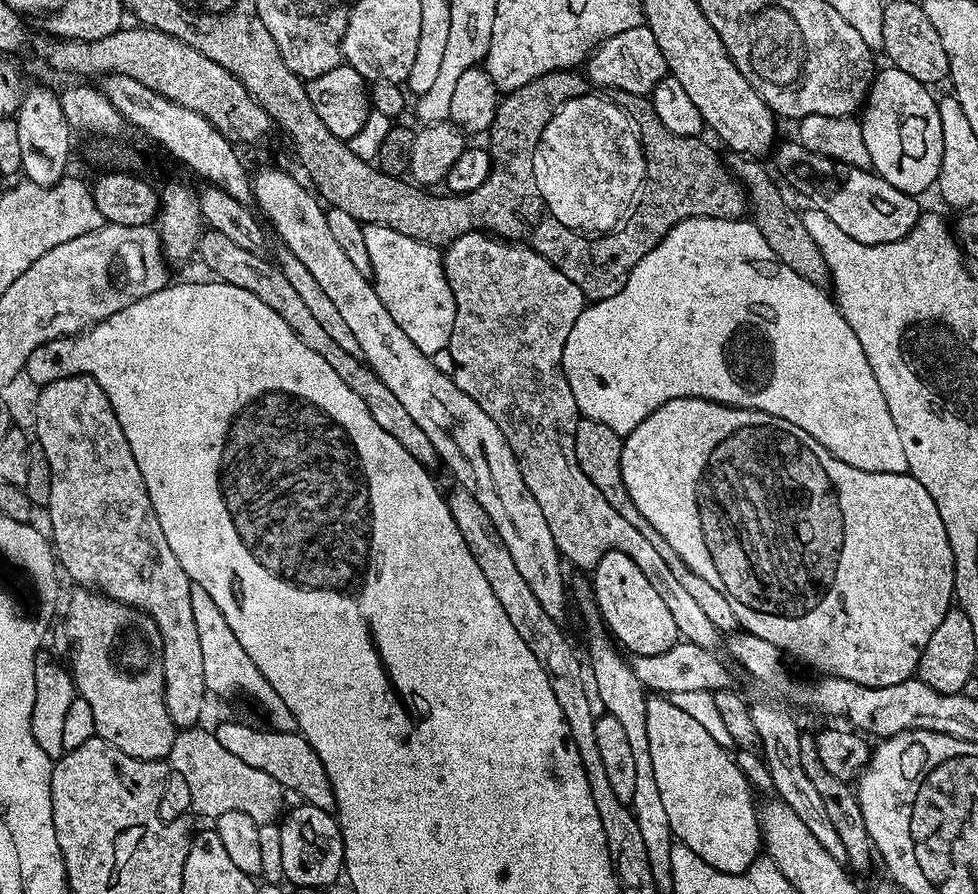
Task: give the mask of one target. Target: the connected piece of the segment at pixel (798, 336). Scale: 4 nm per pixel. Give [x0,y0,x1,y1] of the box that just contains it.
[564,216,907,474]

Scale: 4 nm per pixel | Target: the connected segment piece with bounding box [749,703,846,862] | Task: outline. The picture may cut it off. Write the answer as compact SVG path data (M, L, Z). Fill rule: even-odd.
M755 704L750 707L750 717L754 720L755 729L758 730L758 736L761 738L760 752L764 756L764 764L768 767L768 776L772 779L772 788L778 799L798 818L802 818L802 823L818 838L818 843L834 859L841 862L846 861L846 850L842 847L842 838L838 838L838 830L830 823L830 817L826 815L826 806L822 802L814 782L806 778L806 773L802 770L802 746L800 737L802 729L796 725L796 720L787 712L787 707L776 704ZM784 707L784 708L779 708Z

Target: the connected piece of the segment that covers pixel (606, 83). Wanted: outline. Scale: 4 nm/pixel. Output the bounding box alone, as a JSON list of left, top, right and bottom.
[587,26,669,97]

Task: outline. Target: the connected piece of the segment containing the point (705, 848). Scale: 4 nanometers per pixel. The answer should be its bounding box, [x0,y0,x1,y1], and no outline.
[646,694,762,872]

